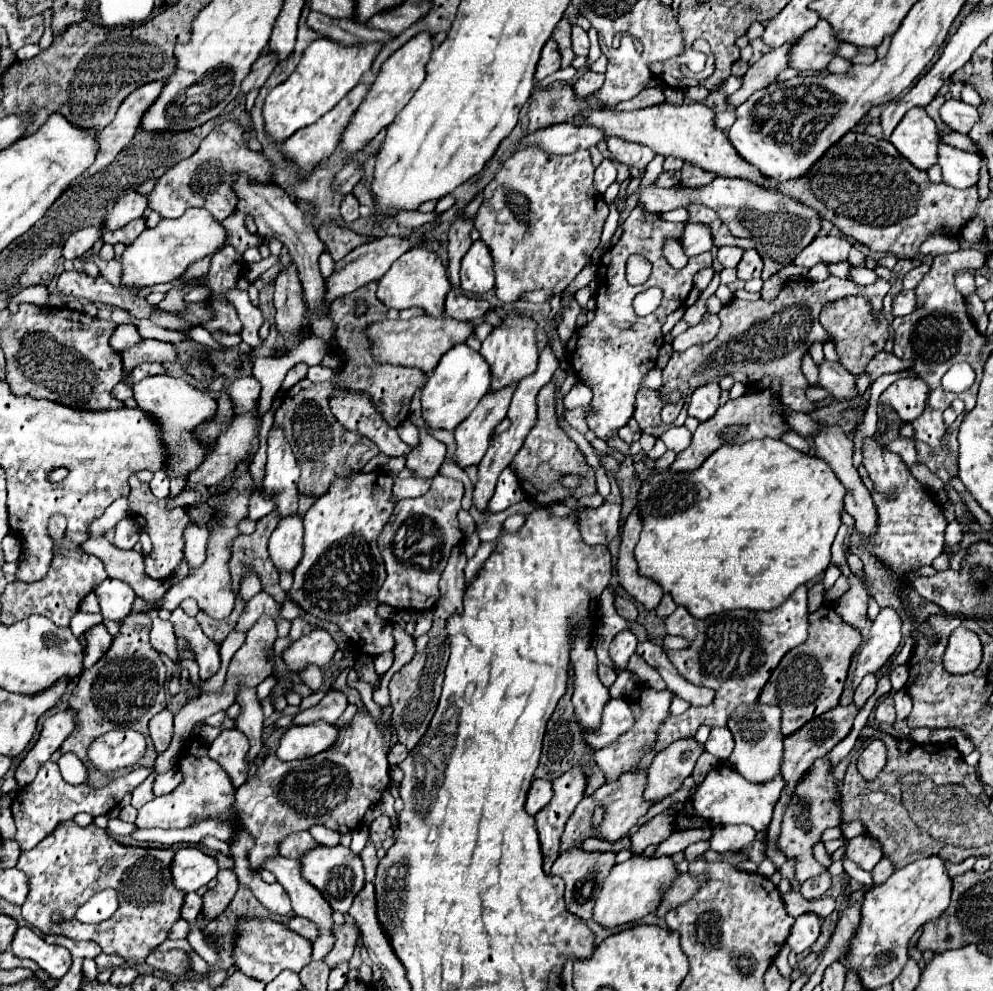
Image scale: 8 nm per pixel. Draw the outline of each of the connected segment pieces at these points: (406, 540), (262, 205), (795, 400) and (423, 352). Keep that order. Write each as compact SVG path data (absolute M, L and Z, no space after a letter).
M442 474L432 478L430 490L420 498L400 500L394 506L390 522L378 536L378 548L382 552L388 578L378 590L378 602L388 604L394 610L432 610L438 602L438 580L446 568L446 560L454 546L464 542L464 532L458 524L460 500L464 496L462 482L446 478Z
M236 176L234 192L238 192L238 210L254 216L258 234L264 238L278 238L288 248L288 254L298 268L298 276L304 288L304 300L310 308L318 308L322 304L322 296L326 288L324 286L326 282L318 270L318 256L322 254L324 244L318 238L306 214L296 206L294 200L290 200L290 196L280 186L272 182L256 182L256 180L250 180L248 176Z
M830 276L824 282L812 282L806 278L790 280L784 284L782 292L772 302L764 302L762 298L756 302L734 298L730 304L726 304L718 312L718 318L722 318L722 326L716 338L708 344L692 346L684 352L674 352L668 366L662 370L662 378L664 382L674 380L674 378L686 380L690 384L690 390L696 390L698 386L724 378L724 376L732 376L734 380L750 386L750 384L756 384L756 364L772 364L770 366L772 374L780 380L780 402L788 406L790 410L810 414L818 410L818 402L812 402L806 398L806 390L810 384L802 376L800 362L802 362L802 356L812 346L812 342L830 340L826 330L818 322L820 310L830 300L856 294L856 296L870 298L874 312L880 312L882 300L888 290L890 290L890 284L884 278L878 278L870 286L858 286L852 280Z
M428 314L410 320L384 320L368 326L368 336L372 338L372 354L378 362L390 362L400 366L418 366L422 372L430 374L438 360L454 346L464 344L474 334L474 322L460 322L450 318L432 318Z

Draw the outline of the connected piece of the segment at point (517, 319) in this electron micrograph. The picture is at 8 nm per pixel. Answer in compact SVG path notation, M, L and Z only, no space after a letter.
M510 314L502 326L494 328L494 332L482 342L482 358L488 362L490 372L492 372L492 384L488 392L496 392L502 388L508 388L516 382L520 382L524 376L534 374L534 368L538 364L538 348L536 348L536 322L532 318L520 316L520 314Z

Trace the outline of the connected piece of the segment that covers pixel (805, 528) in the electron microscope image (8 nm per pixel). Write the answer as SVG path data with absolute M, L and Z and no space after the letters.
M762 438L762 440L746 442L742 446L722 446L716 452L712 452L700 468L696 468L692 472L662 470L662 472L654 474L648 482L642 482L642 486L638 488L638 496L636 496L636 506L638 506L640 516L642 516L642 532L640 532L640 540L634 548L634 556L636 556L636 562L638 562L638 572L642 572L642 576L646 576L650 580L656 580L656 584L662 588L664 594L670 594L672 600L678 606L688 608L688 612L698 620L704 620L706 616L718 614L722 610L724 612L738 610L738 608L774 610L798 586L806 584L808 580L812 580L814 576L822 574L828 568L828 564L830 564L830 546L832 546L832 542L836 538L836 532L842 524L840 522L840 512L844 510L844 494L846 494L846 488L840 484L836 474L830 470L830 466L822 458L802 454L802 452L790 448L782 440Z

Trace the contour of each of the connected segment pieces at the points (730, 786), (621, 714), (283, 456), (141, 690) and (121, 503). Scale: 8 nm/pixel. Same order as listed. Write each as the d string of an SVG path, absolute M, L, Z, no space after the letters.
M718 766L706 774L702 784L686 802L688 820L674 820L674 828L690 830L690 828L718 828L724 824L748 824L756 832L766 830L772 820L772 810L780 798L782 788L784 788L784 780L780 774L766 784L756 784L756 782L748 782L730 766Z
M610 698L602 712L602 724L594 732L586 732L580 726L580 734L590 748L604 748L606 744L614 742L620 734L624 734L632 724L634 724L634 716L626 700Z
M272 426L268 432L268 462L266 462L266 476L264 488L268 494L274 494L272 500L278 502L276 510L286 518L296 514L298 508L298 476L300 468L296 456L284 438L282 428Z
M130 614L128 618L124 618L120 624L120 632L118 636L114 636L108 652L92 668L82 672L76 688L72 690L68 706L76 712L76 728L62 742L60 750L74 752L90 768L88 784L94 788L106 784L106 776L98 774L90 766L90 760L84 758L84 748L88 748L94 738L116 728L138 730L146 738L146 756L140 764L152 766L158 756L148 736L148 722L154 714L166 708L166 666L160 654L150 646L150 628L152 622L148 614Z
M126 498L114 500L114 502L106 508L106 512L90 524L90 536L108 532L108 530L114 528L122 518L128 518L128 516L130 516L130 512L128 512L128 500L126 500Z

